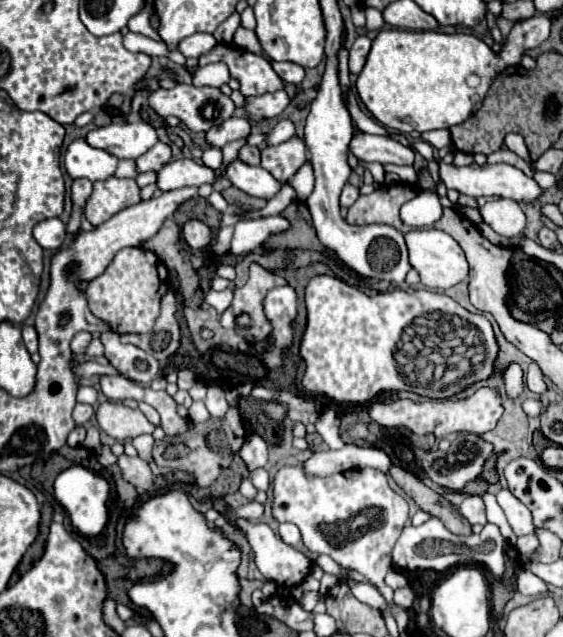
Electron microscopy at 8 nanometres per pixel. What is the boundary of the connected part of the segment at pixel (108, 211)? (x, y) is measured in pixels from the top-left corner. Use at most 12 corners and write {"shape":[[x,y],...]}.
{"shape":[[134,179],[94,183],[86,219],[98,227],[114,213],[140,203]]}

